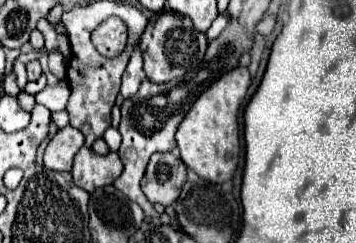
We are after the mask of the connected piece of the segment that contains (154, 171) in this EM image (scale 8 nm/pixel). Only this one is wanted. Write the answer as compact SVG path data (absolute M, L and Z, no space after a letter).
M155 152L149 160L141 188L151 204L171 206L187 182L187 170L173 152Z

